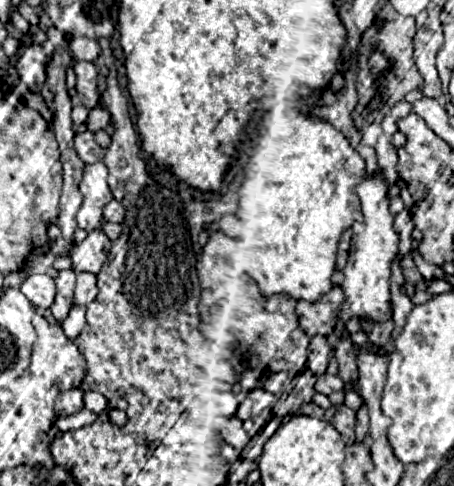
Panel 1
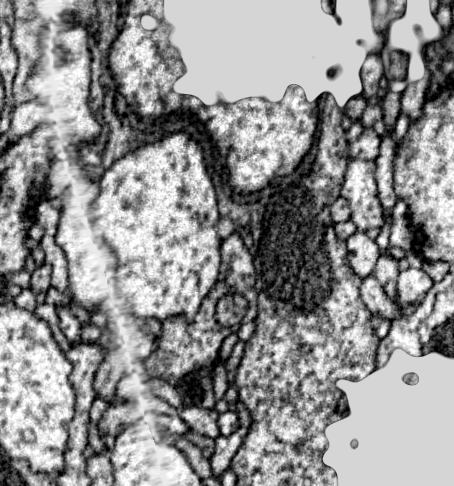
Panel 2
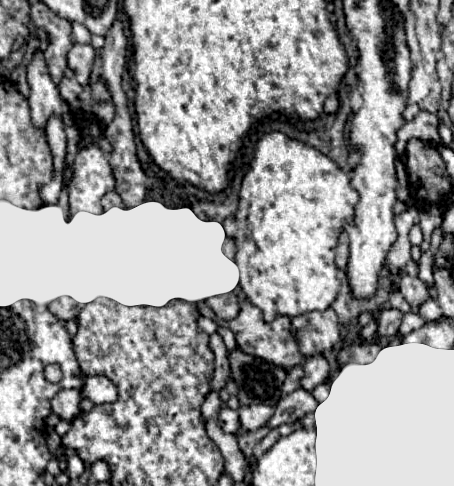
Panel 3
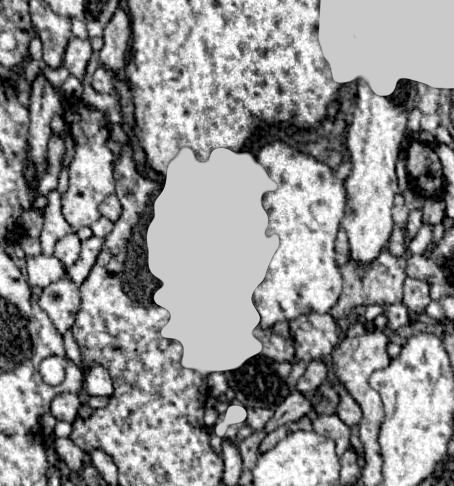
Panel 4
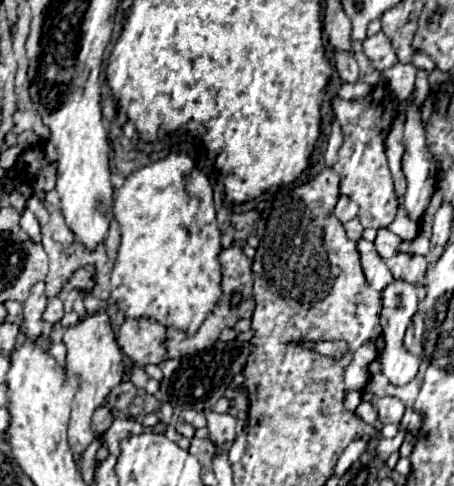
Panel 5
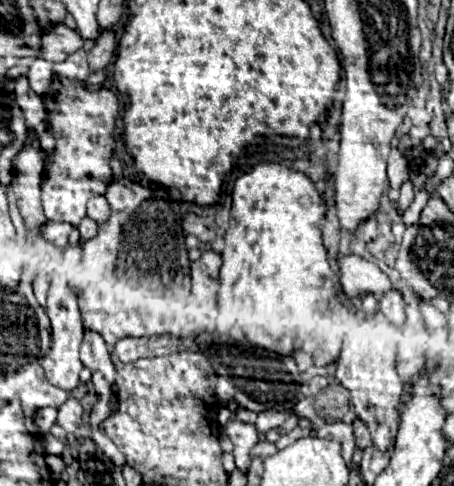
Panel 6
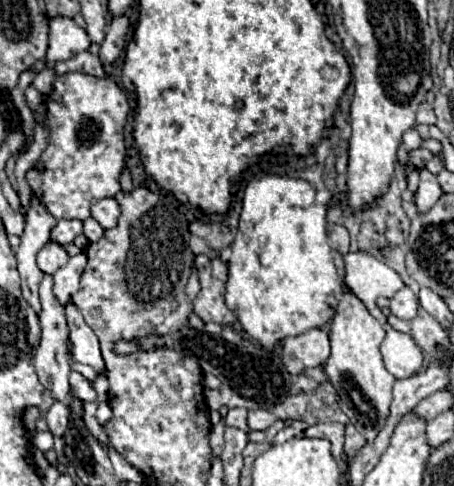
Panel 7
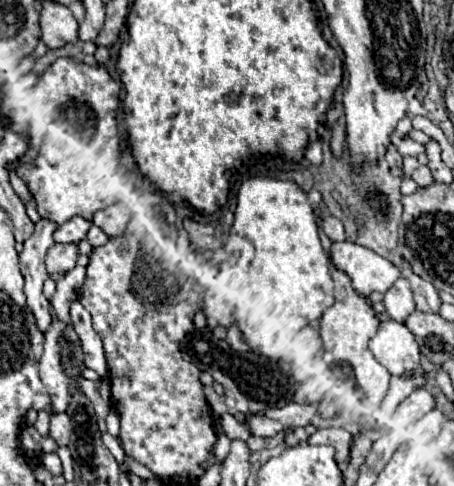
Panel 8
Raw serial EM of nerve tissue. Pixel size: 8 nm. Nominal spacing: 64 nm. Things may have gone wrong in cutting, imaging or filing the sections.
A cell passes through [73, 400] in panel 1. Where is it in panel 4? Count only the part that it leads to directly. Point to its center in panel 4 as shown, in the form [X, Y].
[65, 407]

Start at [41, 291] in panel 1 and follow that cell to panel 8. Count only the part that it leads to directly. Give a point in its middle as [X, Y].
[61, 259]

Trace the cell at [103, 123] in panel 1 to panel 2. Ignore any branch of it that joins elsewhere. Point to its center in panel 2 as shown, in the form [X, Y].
[353, 110]

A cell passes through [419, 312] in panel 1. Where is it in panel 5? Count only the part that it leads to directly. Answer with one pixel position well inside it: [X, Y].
[39, 393]

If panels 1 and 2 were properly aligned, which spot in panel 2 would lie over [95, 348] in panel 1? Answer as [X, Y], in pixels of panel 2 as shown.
[357, 345]

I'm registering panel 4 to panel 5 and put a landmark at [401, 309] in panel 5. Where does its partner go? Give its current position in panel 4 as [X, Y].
[52, 309]

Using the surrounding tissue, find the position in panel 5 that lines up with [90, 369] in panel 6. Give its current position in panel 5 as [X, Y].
[372, 367]

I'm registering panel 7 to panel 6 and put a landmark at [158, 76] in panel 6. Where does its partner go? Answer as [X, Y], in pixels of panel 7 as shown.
[167, 78]

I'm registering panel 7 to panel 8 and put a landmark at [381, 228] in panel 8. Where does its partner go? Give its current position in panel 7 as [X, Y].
[387, 234]

